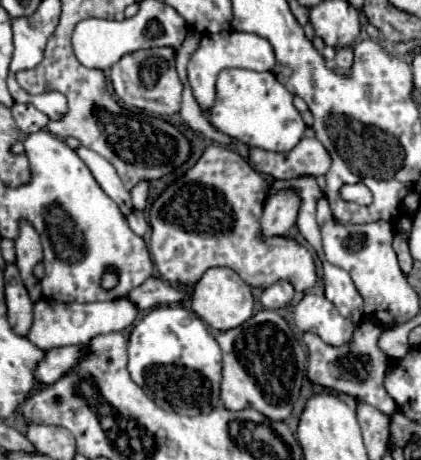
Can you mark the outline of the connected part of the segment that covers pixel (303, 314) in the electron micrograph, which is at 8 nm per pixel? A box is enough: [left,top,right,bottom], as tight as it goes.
[293,292,355,346]

